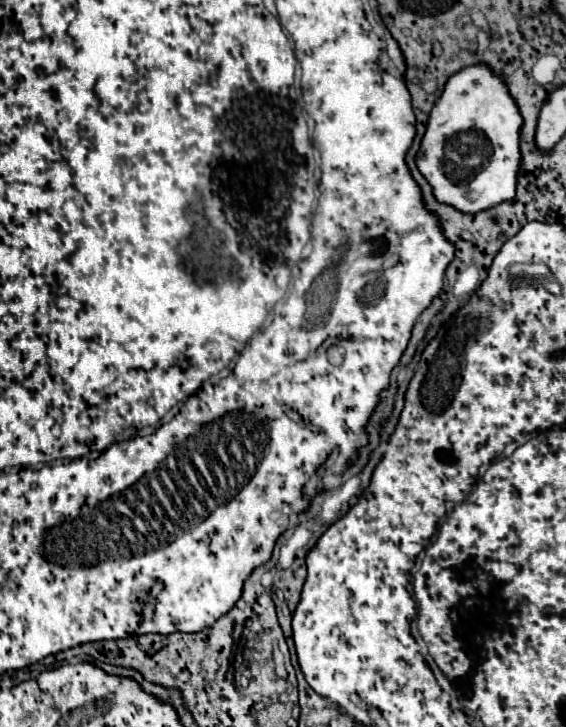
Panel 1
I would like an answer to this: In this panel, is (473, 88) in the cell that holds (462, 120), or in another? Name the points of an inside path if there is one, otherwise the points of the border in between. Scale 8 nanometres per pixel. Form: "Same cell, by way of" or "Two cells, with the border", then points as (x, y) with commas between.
Same cell, by way of (472, 104)

